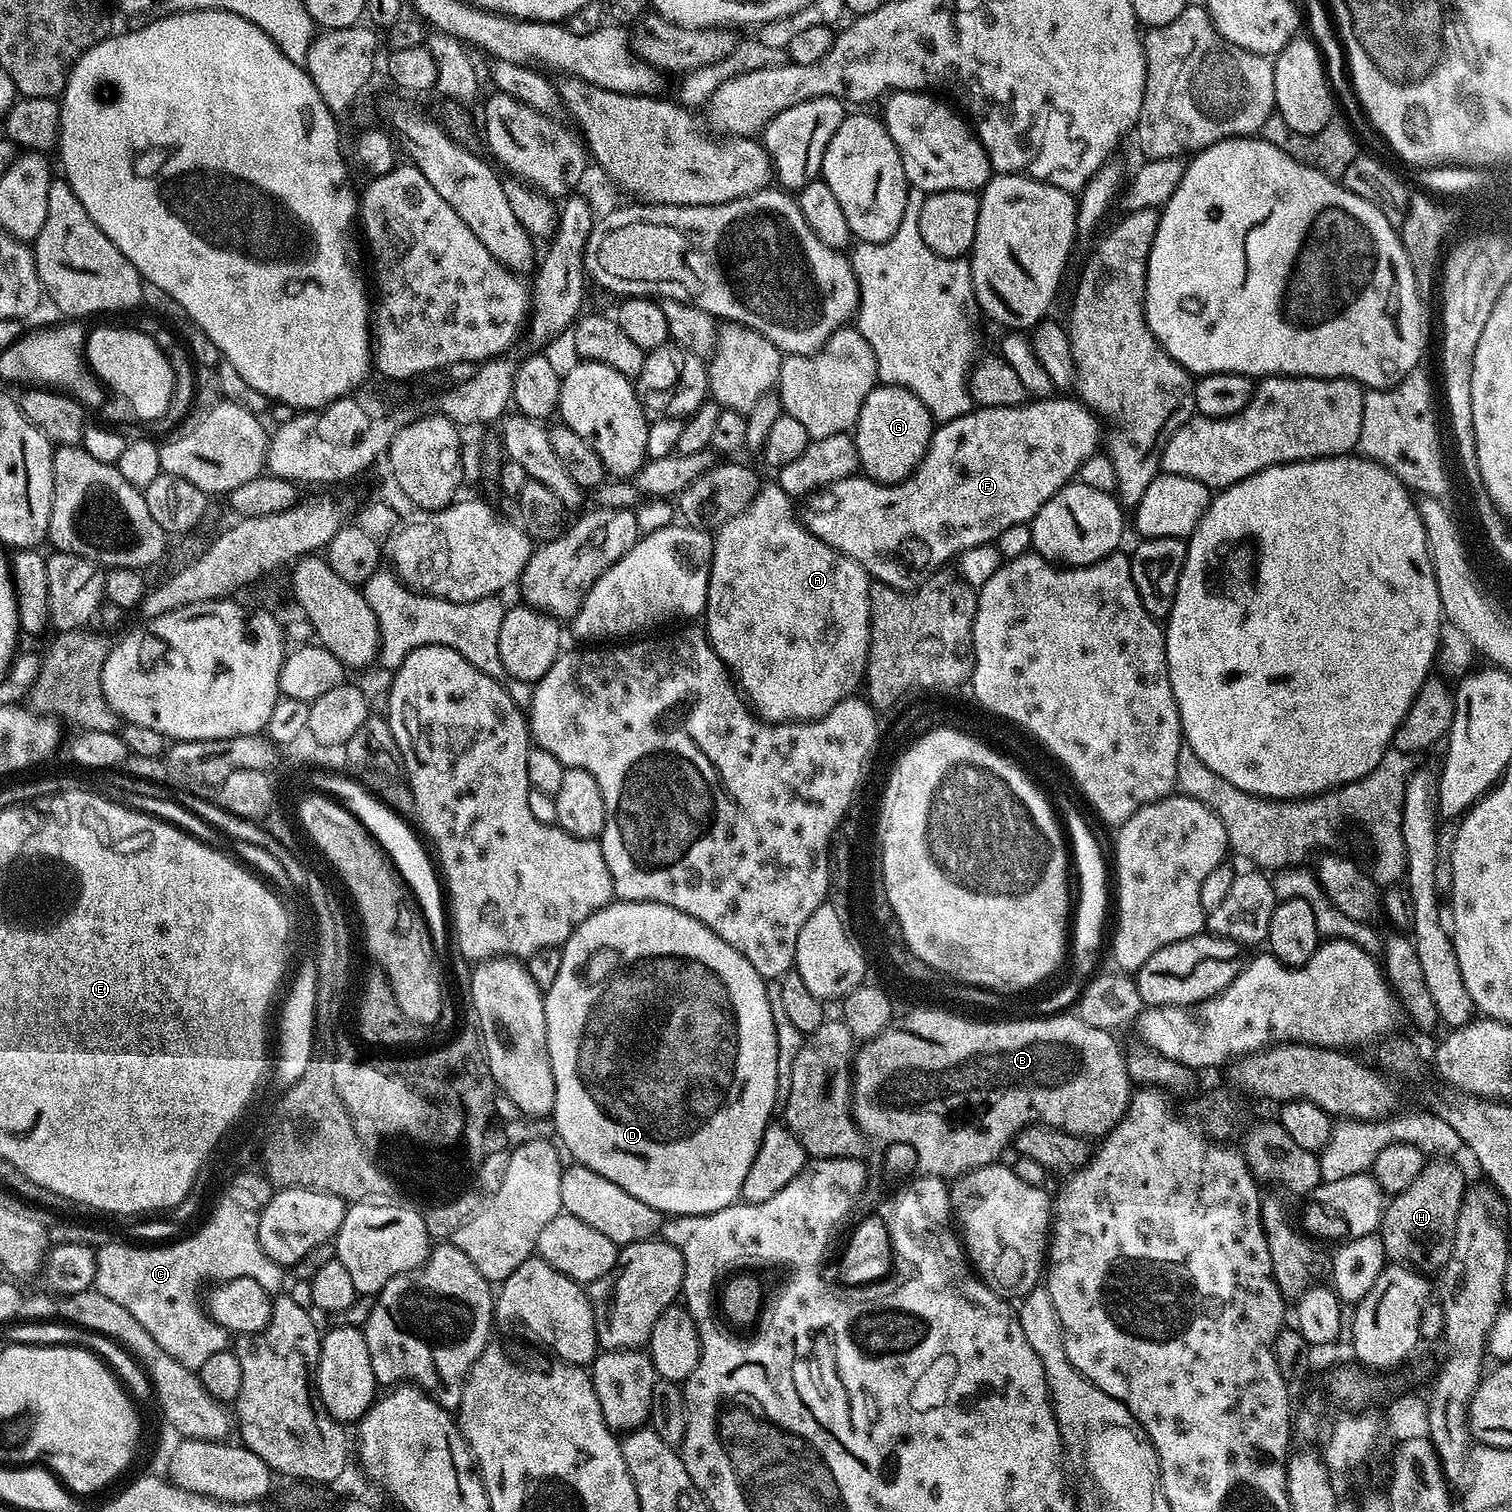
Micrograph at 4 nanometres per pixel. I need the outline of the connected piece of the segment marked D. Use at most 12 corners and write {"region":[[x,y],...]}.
{"region":[[613,902],[544,992],[571,1159],[741,1199],[778,1108],[764,977]]}

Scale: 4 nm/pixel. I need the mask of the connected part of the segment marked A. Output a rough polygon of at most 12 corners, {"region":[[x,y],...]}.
{"region":[[779,482],[715,529],[702,624],[751,711],[868,671],[870,577]]}

